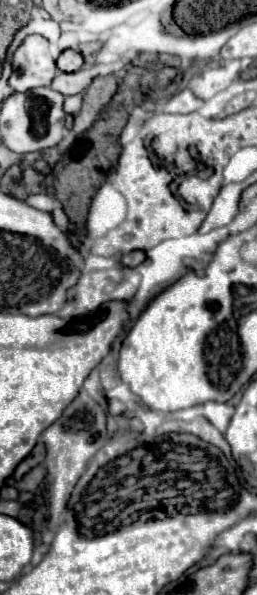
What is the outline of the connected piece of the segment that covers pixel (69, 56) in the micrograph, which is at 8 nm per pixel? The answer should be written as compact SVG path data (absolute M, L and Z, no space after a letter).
M66 49L60 57L58 57L58 69L60 71L66 71L66 73L74 73L78 71L82 65L84 65L84 59L78 51L72 51L72 49Z

